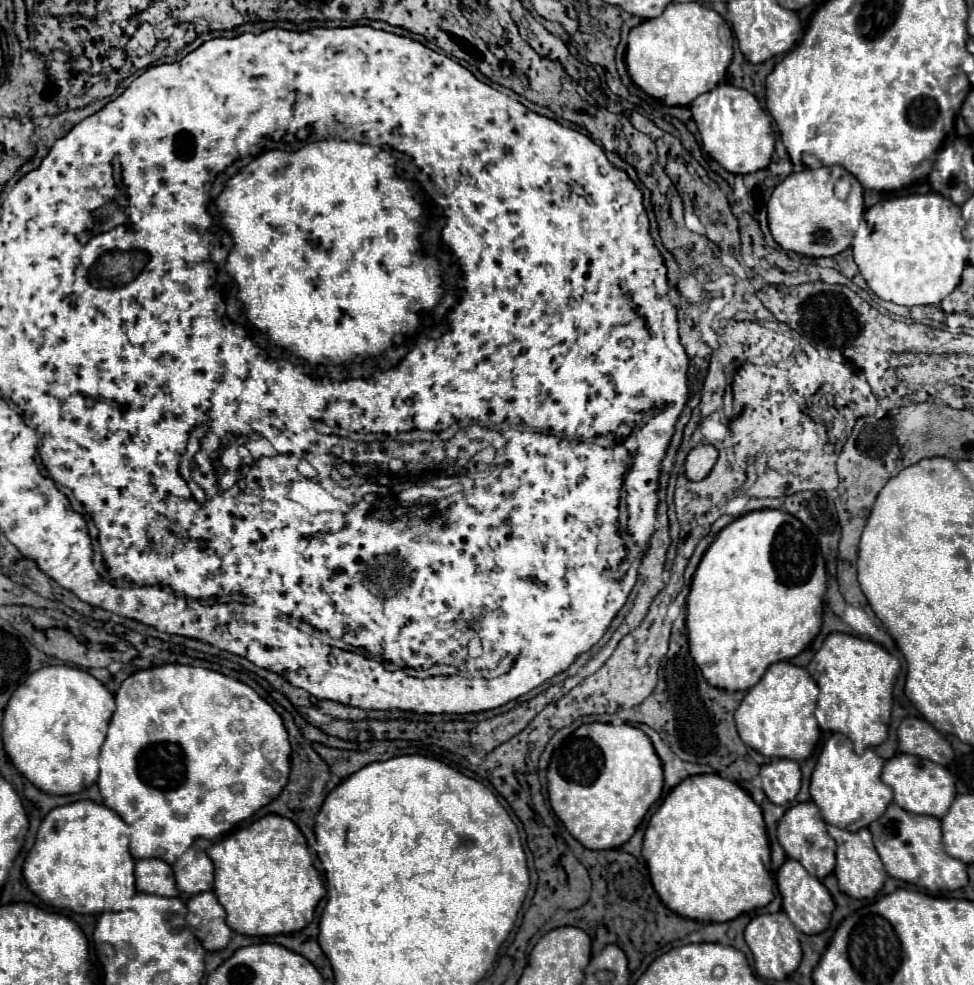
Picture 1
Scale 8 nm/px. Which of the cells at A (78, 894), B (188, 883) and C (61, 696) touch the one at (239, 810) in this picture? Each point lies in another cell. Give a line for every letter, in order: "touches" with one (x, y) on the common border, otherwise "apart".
A: touches (126, 823)
B: touches (191, 845)
C: touches (101, 747)

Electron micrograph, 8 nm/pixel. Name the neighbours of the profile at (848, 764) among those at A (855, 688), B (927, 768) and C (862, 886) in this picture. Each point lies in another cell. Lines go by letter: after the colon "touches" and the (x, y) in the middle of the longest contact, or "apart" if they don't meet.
A: touches (852, 744)
B: touches (885, 782)
C: touches (850, 830)

